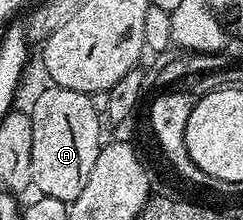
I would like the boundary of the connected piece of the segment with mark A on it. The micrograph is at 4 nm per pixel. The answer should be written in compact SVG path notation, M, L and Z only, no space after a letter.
M51 85L36 101L34 110L29 114L31 120L31 172L33 177L31 179L32 185L37 186L36 193L46 198L54 198L63 203L70 203L75 200L75 196L79 196L79 192L83 192L83 184L87 184L87 176L91 176L91 168L95 168L95 160L99 156L101 147L103 145L103 137L101 138L101 122L103 123L102 115L98 114L93 106L93 99L88 94L83 92L75 92L71 88L63 88L62 86Z

